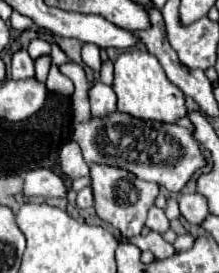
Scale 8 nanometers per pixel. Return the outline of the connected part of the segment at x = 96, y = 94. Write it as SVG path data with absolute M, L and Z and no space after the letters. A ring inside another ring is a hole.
M97 83L95 87L89 89L89 101L93 117L105 117L117 109L117 95L113 87L105 83Z

